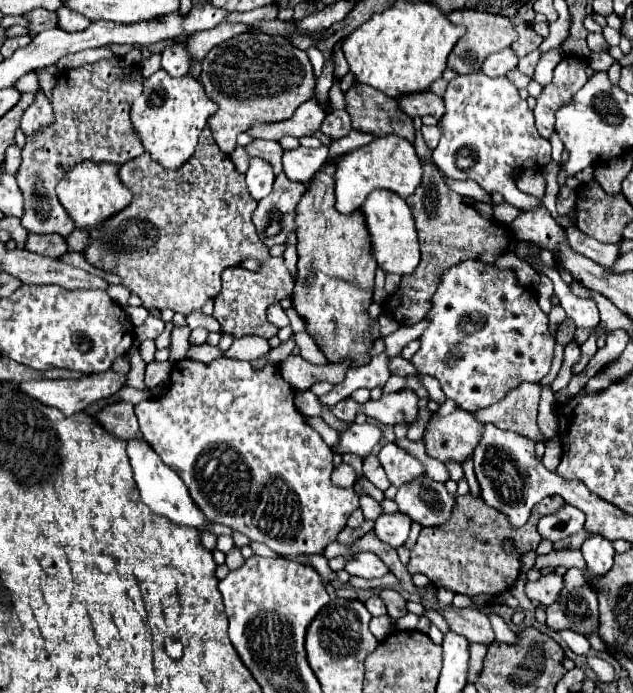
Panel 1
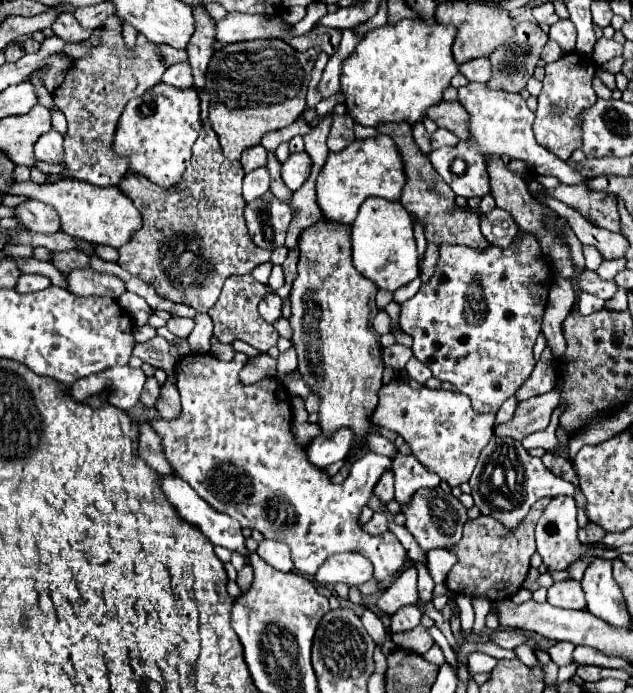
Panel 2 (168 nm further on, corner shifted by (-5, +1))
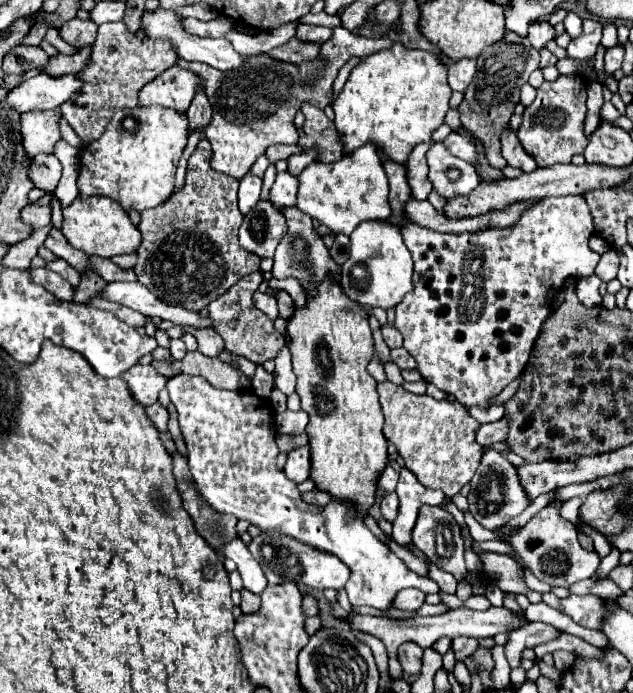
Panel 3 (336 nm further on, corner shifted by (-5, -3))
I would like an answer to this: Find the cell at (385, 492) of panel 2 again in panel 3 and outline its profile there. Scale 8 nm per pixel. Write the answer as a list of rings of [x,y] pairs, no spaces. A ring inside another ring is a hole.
[[[394,492],[388,494],[388,496],[384,496],[384,500],[380,502],[380,510],[382,510],[382,516],[388,522],[394,522],[396,516],[398,516],[398,496]]]

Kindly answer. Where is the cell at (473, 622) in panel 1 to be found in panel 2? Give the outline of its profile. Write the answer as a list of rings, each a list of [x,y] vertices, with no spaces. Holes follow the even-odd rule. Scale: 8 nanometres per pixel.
[[[496,630],[490,634],[490,640],[494,644],[498,644],[500,648],[516,648],[518,644],[524,644],[526,642],[526,636],[522,632],[516,632],[516,630],[510,630],[510,632],[504,632],[504,630]]]

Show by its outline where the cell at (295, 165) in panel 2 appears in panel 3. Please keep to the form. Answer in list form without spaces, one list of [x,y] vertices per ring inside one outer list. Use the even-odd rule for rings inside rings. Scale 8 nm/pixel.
[[[280,172],[276,174],[276,182],[270,190],[270,198],[268,202],[276,208],[276,210],[284,210],[290,206],[296,206],[296,178],[288,172]]]

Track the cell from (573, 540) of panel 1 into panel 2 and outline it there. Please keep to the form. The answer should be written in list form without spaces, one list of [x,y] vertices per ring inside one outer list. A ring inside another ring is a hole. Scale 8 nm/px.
[[[588,522],[584,528],[578,530],[578,540],[582,544],[592,544],[592,542],[600,542],[606,536],[606,530],[594,522]]]

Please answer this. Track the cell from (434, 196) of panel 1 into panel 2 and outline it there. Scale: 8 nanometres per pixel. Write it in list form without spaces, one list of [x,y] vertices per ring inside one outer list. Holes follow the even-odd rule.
[[[396,122],[396,124],[378,124],[376,126],[378,134],[388,134],[396,140],[400,154],[404,156],[404,164],[406,164],[406,176],[408,176],[408,184],[404,186],[400,204],[412,214],[412,218],[416,222],[420,222],[424,226],[424,236],[426,236],[426,250],[424,250],[424,258],[422,258],[422,266],[420,266],[420,280],[422,282],[430,282],[436,266],[438,266],[438,258],[440,258],[440,246],[442,244],[464,244],[472,250],[486,250],[490,244],[484,238],[484,234],[480,232],[480,216],[476,212],[466,212],[460,210],[456,204],[456,194],[452,192],[452,188],[448,184],[444,184],[444,180],[440,178],[440,174],[434,170],[428,154],[424,154],[414,136],[412,136],[412,124],[404,122]]]

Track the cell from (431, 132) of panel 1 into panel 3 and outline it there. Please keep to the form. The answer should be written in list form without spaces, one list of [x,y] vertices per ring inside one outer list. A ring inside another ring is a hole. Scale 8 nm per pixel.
[[[452,132],[452,134],[446,136],[444,144],[446,144],[446,148],[448,148],[456,158],[466,160],[468,164],[476,164],[476,162],[478,162],[478,160],[476,160],[476,156],[478,156],[476,144],[474,144],[472,140],[468,140],[466,136],[462,136],[462,134],[458,134],[458,132]]]

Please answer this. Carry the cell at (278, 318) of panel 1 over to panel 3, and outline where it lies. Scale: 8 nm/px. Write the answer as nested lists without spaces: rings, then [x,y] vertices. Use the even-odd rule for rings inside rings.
[[[256,290],[254,296],[252,296],[252,300],[254,300],[254,306],[258,310],[262,310],[270,320],[276,320],[276,316],[278,316],[278,304],[276,304],[276,298],[274,296],[262,294],[260,290]]]

